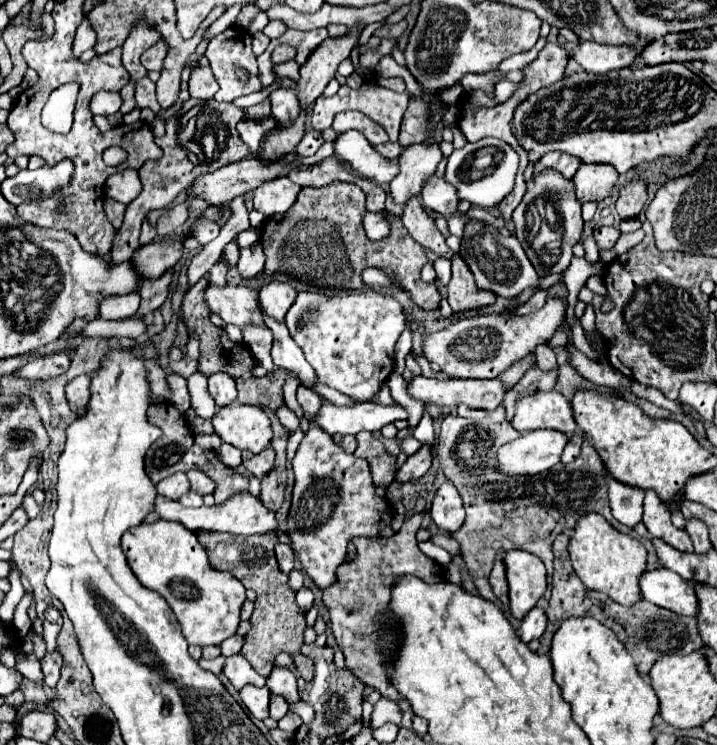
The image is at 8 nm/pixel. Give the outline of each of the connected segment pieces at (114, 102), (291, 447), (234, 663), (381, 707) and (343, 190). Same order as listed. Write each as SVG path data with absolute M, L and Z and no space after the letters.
M99 90L91 102L89 102L89 110L91 114L103 114L109 116L113 112L117 112L121 108L121 96L119 92L107 92L107 90Z
M298 428L288 439L287 448L286 448L286 456L289 461L292 461L292 459L295 456L296 450L305 436L305 433Z
M235 654L235 656L227 658L223 674L231 680L231 684L235 688L243 688L245 684L255 684L255 686L265 684L265 678L261 674L257 674L257 670L249 664L249 660L243 654Z
M381 698L375 706L373 706L373 714L371 714L371 728L379 728L387 722L399 724L401 722L401 710L397 706L397 702Z
M335 182L325 188L303 188L293 208L283 214L281 220L269 218L261 230L261 244L265 252L265 276L285 274L307 286L333 288L333 290L363 290L361 272L369 266L391 268L409 292L411 300L425 308L433 310L439 306L437 286L427 286L421 280L421 268L427 262L427 250L417 244L409 232L405 232L399 216L387 214L391 222L391 234L383 240L369 240L363 228L365 216L365 194L345 182Z

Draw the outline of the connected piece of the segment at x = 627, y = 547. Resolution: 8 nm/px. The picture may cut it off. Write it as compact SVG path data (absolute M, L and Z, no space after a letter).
M591 512L577 520L573 536L569 540L569 556L573 562L573 570L587 588L605 592L609 598L623 606L629 606L641 598L639 576L645 572L647 550L639 540L615 530L607 520L603 520L601 514Z

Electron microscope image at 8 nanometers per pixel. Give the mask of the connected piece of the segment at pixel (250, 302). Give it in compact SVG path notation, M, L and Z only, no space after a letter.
M209 284L205 300L211 312L219 314L225 324L235 324L239 328L245 328L249 324L259 324L259 326L265 324L259 296L255 290L247 286L215 288L213 284Z

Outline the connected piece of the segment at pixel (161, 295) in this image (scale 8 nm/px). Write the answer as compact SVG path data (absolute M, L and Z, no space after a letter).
M169 268L157 280L145 280L143 284L139 284L137 294L141 296L141 306L133 314L133 318L145 318L147 314L151 314L151 312L155 312L163 306L163 302L169 296L169 286L171 286L171 280L173 280L173 272L175 270Z

